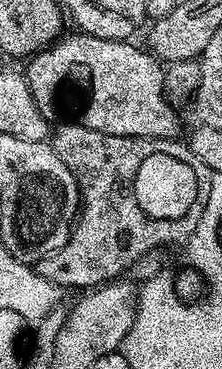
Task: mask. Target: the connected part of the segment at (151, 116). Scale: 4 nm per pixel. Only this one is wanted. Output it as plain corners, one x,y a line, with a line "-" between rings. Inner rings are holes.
64,35
50,48
36,52
26,61
27,85
44,116
51,118
55,111
64,112
74,123
106,136
149,136
152,140
170,140
180,135
176,105
170,104
163,92
164,65
150,51
143,49
142,52
135,42
74,35

